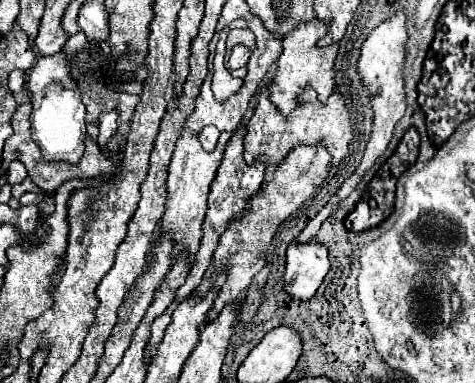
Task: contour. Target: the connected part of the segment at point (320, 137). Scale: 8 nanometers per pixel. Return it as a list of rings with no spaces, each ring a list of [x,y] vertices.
[[[264,85],[262,95],[258,99],[258,107],[246,125],[244,159],[246,159],[246,163],[260,161],[260,163],[268,165],[268,161],[286,159],[290,149],[306,143],[306,145],[326,145],[332,155],[330,167],[336,167],[346,157],[350,139],[352,139],[352,125],[350,125],[350,115],[348,115],[348,109],[344,107],[342,95],[332,93],[328,103],[322,105],[322,103],[318,103],[316,93],[312,89],[306,89],[302,95],[302,105],[298,109],[294,109],[288,117],[282,117],[278,113],[278,109],[270,103],[268,87]]]

